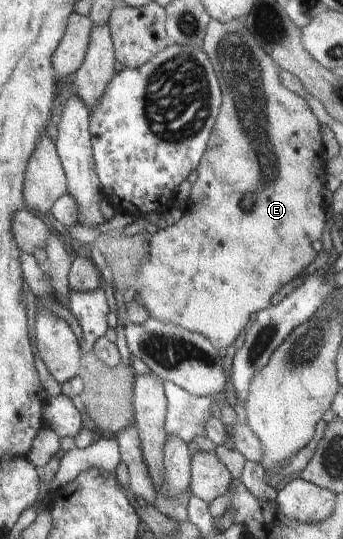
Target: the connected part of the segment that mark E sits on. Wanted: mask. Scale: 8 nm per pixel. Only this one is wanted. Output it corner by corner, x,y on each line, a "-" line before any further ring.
213,18
209,19
202,49
211,58
221,90
223,90
223,106
219,112
219,118
215,122
209,136
209,142
205,154
197,168
197,180
192,184
189,202
182,218
165,229
158,229
150,239
148,257
141,261
136,272
137,299
145,306
147,312
153,318
161,322
171,322
175,326
181,326
185,330
201,334
216,348
227,348
235,342
235,339
245,328
253,314
269,308
271,298
286,284
298,277
311,262
317,258
318,252
311,247
313,240
321,240
327,219
325,218
327,202
321,196
325,188
326,173
325,150
322,145
321,125
308,102
297,94
289,91
279,78
279,68
275,67
274,60
269,56
253,38
253,35
245,28
244,18
235,18
231,22
223,23

